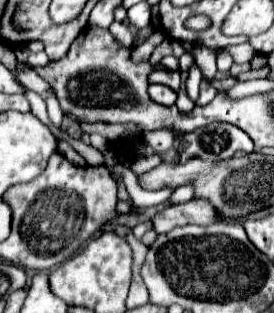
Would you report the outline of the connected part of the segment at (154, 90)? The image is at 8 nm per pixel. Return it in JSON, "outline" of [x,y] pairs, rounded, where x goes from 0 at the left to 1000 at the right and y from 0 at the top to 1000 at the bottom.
{"outline":[[[544,272],[544,304],[580,335],[631,335],[646,316],[646,297],[602,272]]]}

